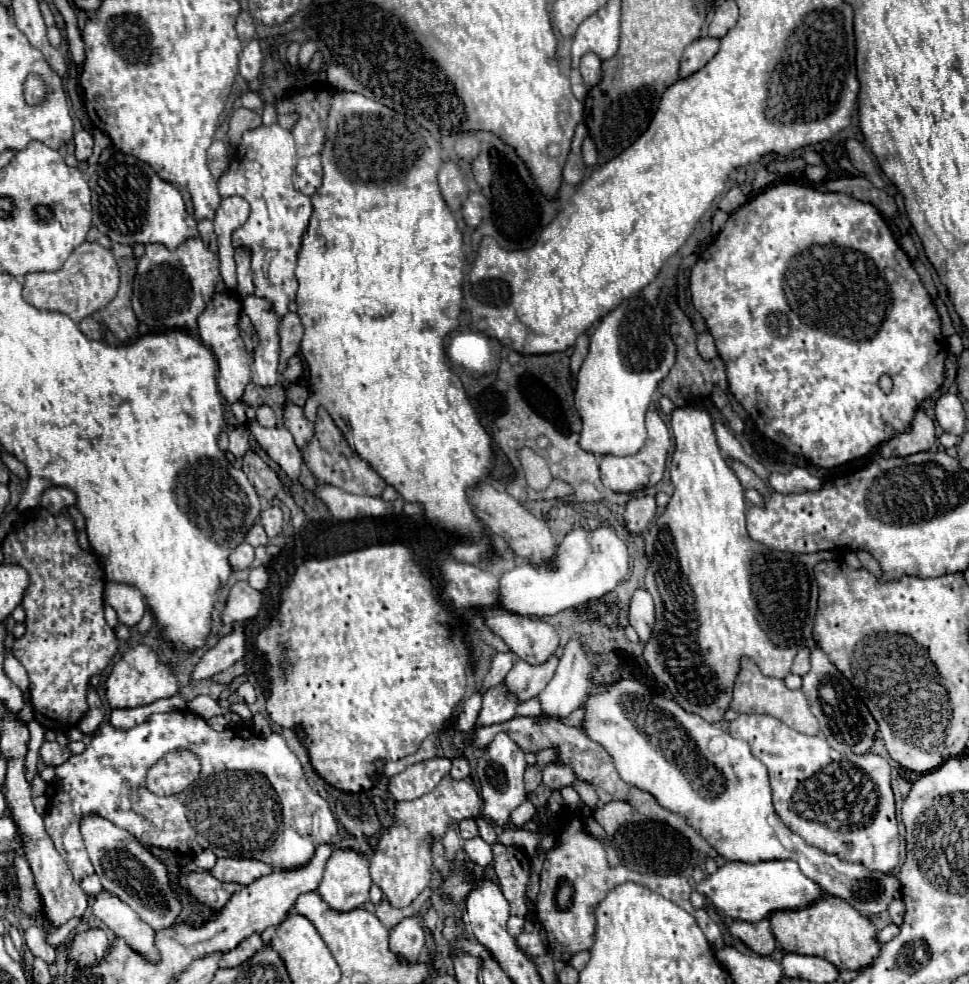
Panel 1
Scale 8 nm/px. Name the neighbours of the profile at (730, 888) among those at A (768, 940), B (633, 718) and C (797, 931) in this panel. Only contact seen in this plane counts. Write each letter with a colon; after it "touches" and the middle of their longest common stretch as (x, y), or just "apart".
A: touches (751, 921)
B: touches (784, 859)
C: touches (795, 909)

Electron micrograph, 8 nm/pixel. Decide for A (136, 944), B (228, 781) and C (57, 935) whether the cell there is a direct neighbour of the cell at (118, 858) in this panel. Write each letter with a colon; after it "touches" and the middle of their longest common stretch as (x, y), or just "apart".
A: touches (131, 908)
B: touches (112, 823)
C: apart

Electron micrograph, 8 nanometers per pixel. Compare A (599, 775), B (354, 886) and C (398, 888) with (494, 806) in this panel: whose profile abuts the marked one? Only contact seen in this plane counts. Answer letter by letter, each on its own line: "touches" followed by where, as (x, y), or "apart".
A: touches (510, 739)
B: apart
C: touches (479, 795)

